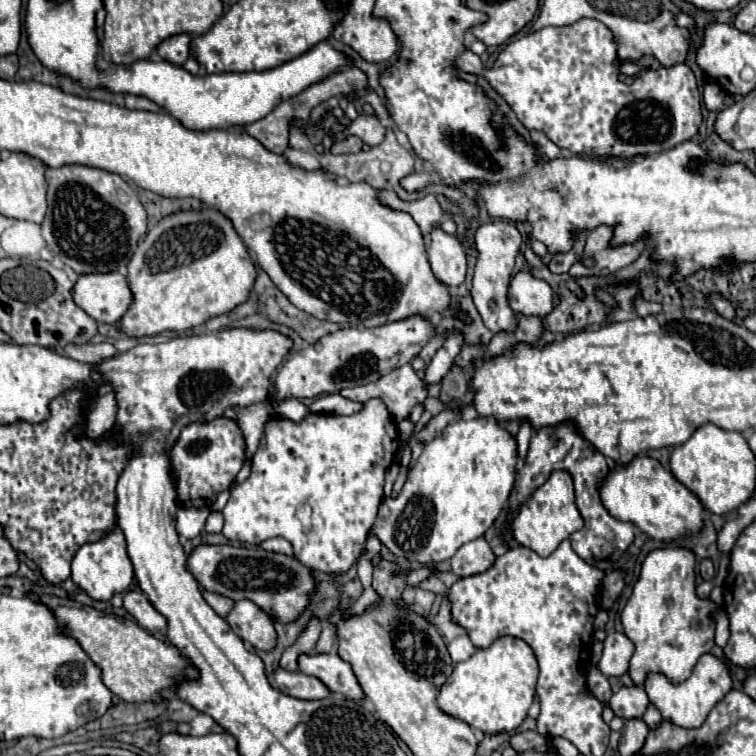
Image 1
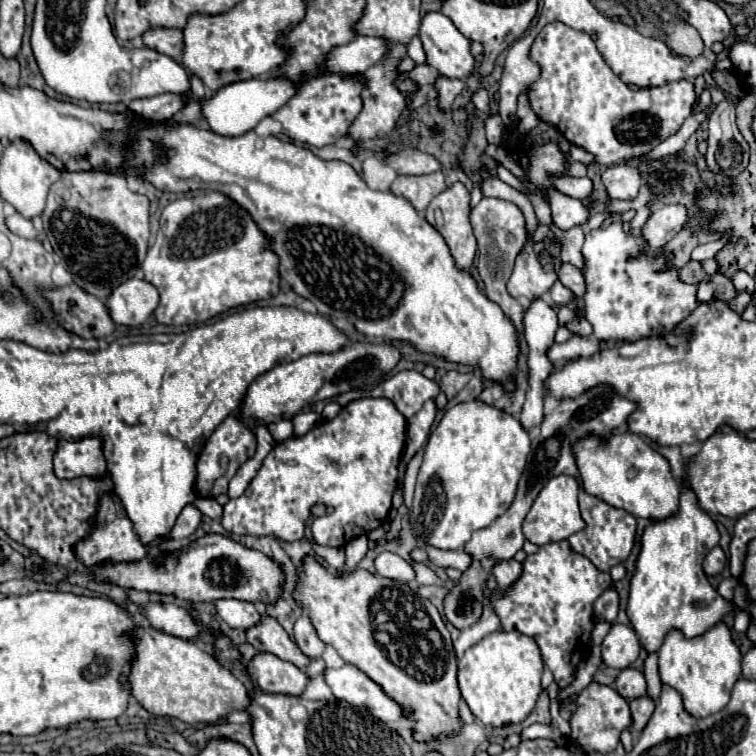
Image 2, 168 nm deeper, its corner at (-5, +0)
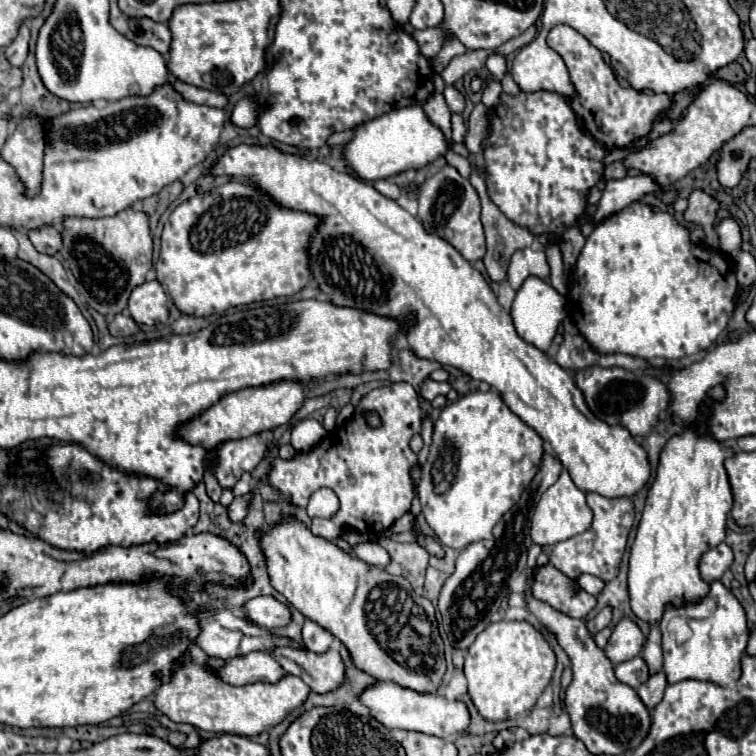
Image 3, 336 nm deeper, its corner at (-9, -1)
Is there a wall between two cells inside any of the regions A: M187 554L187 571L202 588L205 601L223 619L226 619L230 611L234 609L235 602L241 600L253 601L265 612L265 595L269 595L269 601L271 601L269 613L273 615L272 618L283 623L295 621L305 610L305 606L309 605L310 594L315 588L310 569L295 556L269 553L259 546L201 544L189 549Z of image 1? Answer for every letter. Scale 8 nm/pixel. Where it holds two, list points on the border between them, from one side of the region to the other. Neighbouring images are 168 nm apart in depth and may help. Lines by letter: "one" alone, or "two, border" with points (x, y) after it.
A: two, border (202, 590), (227, 596), (234, 602)

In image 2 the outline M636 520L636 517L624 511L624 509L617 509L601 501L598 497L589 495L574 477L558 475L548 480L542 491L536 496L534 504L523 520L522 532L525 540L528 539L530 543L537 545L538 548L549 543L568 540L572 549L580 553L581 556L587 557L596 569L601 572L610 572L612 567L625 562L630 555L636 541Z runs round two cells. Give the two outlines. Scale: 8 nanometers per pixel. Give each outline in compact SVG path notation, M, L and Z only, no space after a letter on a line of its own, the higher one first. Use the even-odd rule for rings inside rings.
M558 475L548 480L523 520L522 532L525 540L528 539L539 548L549 543L568 540L568 537L584 529L585 522L579 511L579 486L580 483L568 475Z
M582 485L579 486L579 511L585 527L580 532L568 537L572 549L581 556L587 557L601 572L610 572L612 567L625 562L636 541L636 517L624 509L617 509L601 501L598 497L589 495Z

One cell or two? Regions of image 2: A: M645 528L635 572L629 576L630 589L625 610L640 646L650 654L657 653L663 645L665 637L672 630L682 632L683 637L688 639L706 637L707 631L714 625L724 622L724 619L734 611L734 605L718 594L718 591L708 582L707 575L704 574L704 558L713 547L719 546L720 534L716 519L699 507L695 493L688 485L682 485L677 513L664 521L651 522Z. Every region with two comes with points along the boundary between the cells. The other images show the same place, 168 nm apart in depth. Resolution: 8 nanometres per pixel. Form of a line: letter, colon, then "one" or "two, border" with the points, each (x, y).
A: one

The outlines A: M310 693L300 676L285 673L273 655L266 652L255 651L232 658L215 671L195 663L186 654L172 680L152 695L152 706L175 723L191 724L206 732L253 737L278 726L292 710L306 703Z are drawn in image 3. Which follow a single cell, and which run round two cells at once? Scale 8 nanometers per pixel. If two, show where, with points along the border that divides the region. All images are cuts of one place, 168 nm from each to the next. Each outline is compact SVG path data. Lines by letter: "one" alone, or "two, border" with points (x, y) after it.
A: two, border (213, 672), (232, 685), (256, 681), (272, 682), (280, 679), (285, 673)

